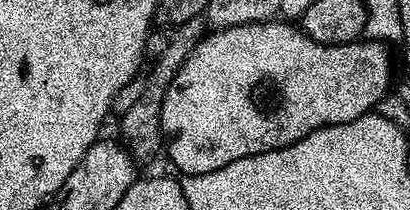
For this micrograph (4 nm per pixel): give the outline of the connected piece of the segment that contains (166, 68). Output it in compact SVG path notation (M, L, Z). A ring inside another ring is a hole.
M203 16L191 18L188 22L176 25L168 35L165 52L162 57L152 63L152 70L146 73L145 90L141 92L136 102L129 110L120 115L121 120L121 136L128 152L139 162L149 160L155 157L163 148L161 124L161 106L164 105L165 94L168 92L169 86L176 77L177 70L187 61L189 54L199 45L200 41L206 35L207 24Z

